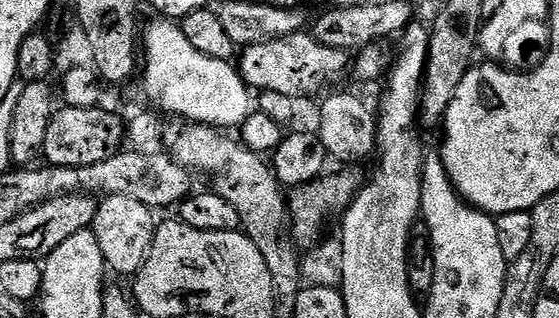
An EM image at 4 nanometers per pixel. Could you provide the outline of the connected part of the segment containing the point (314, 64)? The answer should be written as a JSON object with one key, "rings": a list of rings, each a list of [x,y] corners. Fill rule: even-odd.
{"rings":[[[298,33],[278,39],[268,39],[262,43],[251,43],[242,51],[245,52],[241,55],[239,70],[241,80],[246,87],[257,93],[262,91],[283,93],[295,101],[301,101],[308,95],[320,96],[326,90],[324,87],[328,83],[335,82],[351,67],[350,52],[331,49],[315,41],[311,33]]]}

